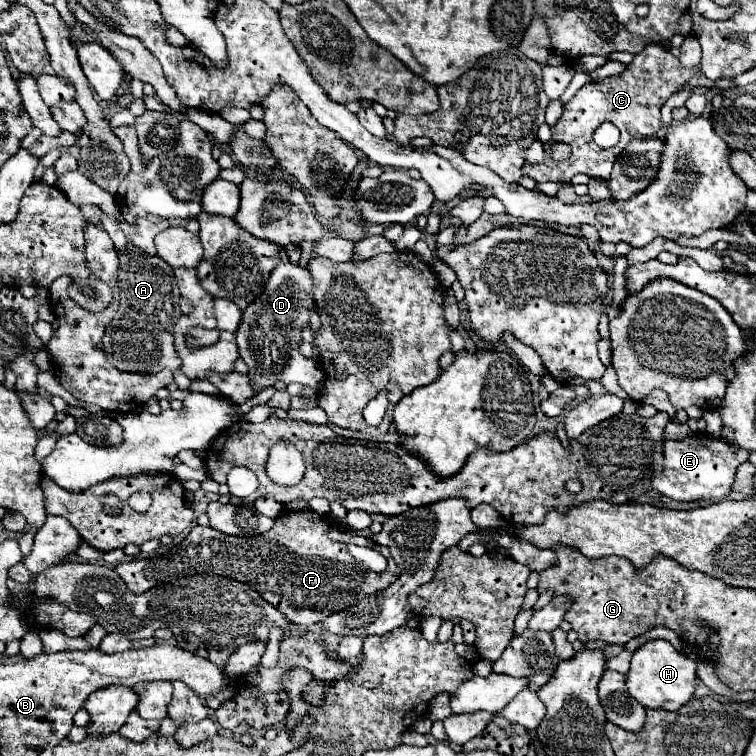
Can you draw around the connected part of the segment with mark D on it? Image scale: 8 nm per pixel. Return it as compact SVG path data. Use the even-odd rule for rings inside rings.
M288 262L272 272L264 292L256 298L256 302L252 302L244 310L244 318L236 332L236 340L238 346L248 346L248 358L244 360L250 360L250 380L254 386L268 388L274 386L276 380L284 380L286 384L298 382L314 390L320 388L324 380L320 364L304 358L298 352L302 324L310 320L310 306L314 306L312 290L314 284L308 270Z

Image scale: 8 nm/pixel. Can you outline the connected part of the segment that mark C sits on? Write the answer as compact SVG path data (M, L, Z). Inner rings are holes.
M648 44L644 52L634 56L634 62L626 66L620 76L610 76L602 82L594 82L582 86L570 102L564 104L564 112L560 120L552 126L552 140L546 144L546 158L540 164L524 166L524 176L530 176L536 182L568 182L576 174L586 174L592 178L608 180L612 172L612 164L616 156L624 150L624 146L634 138L654 136L660 128L660 108L664 102L676 94L692 76L700 74L700 68L682 68L678 58L674 58L668 50L656 44ZM602 122L612 122L620 130L620 142L614 148L600 148L594 144L592 134ZM566 142L572 146L572 156L566 162L554 162L550 158L550 144Z

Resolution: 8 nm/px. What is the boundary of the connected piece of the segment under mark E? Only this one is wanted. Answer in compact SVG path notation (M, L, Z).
M692 434L688 436L686 440L670 440L670 442L664 442L664 468L662 472L658 472L656 476L652 476L652 482L650 486L660 492L662 496L668 496L672 500L678 500L678 502L692 502L692 500L722 500L722 496L728 496L730 490L732 490L732 484L734 484L734 476L736 476L736 468L748 460L748 452L746 452L746 458L734 450L734 444L728 444L724 440L714 440L714 438L708 438L706 434Z

